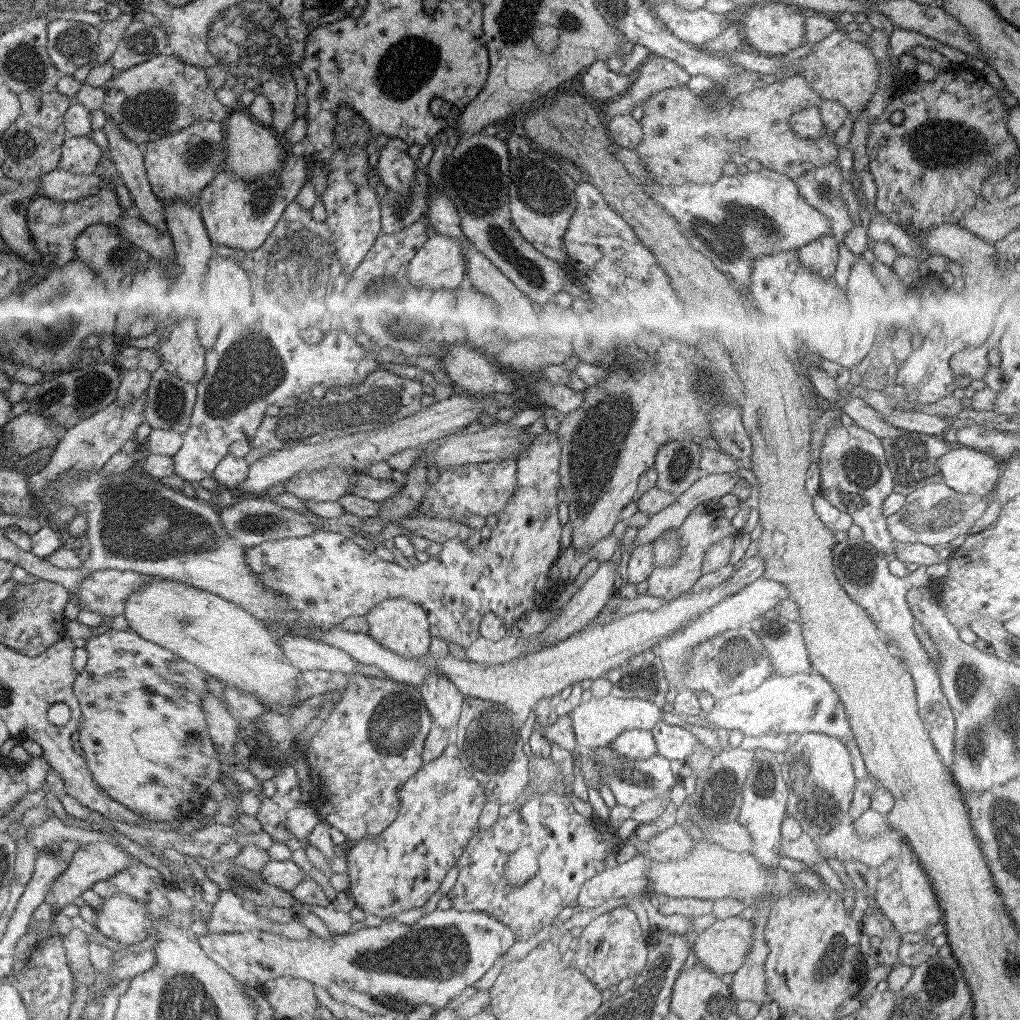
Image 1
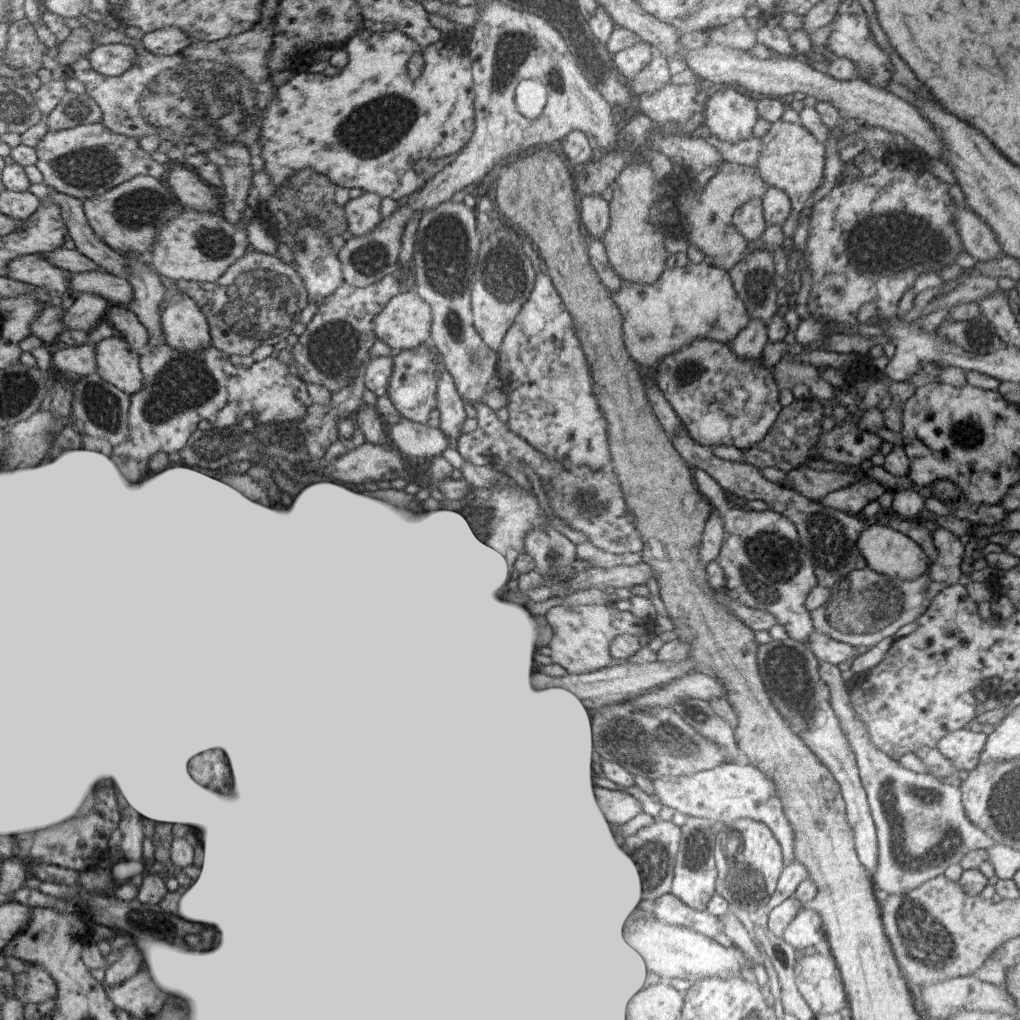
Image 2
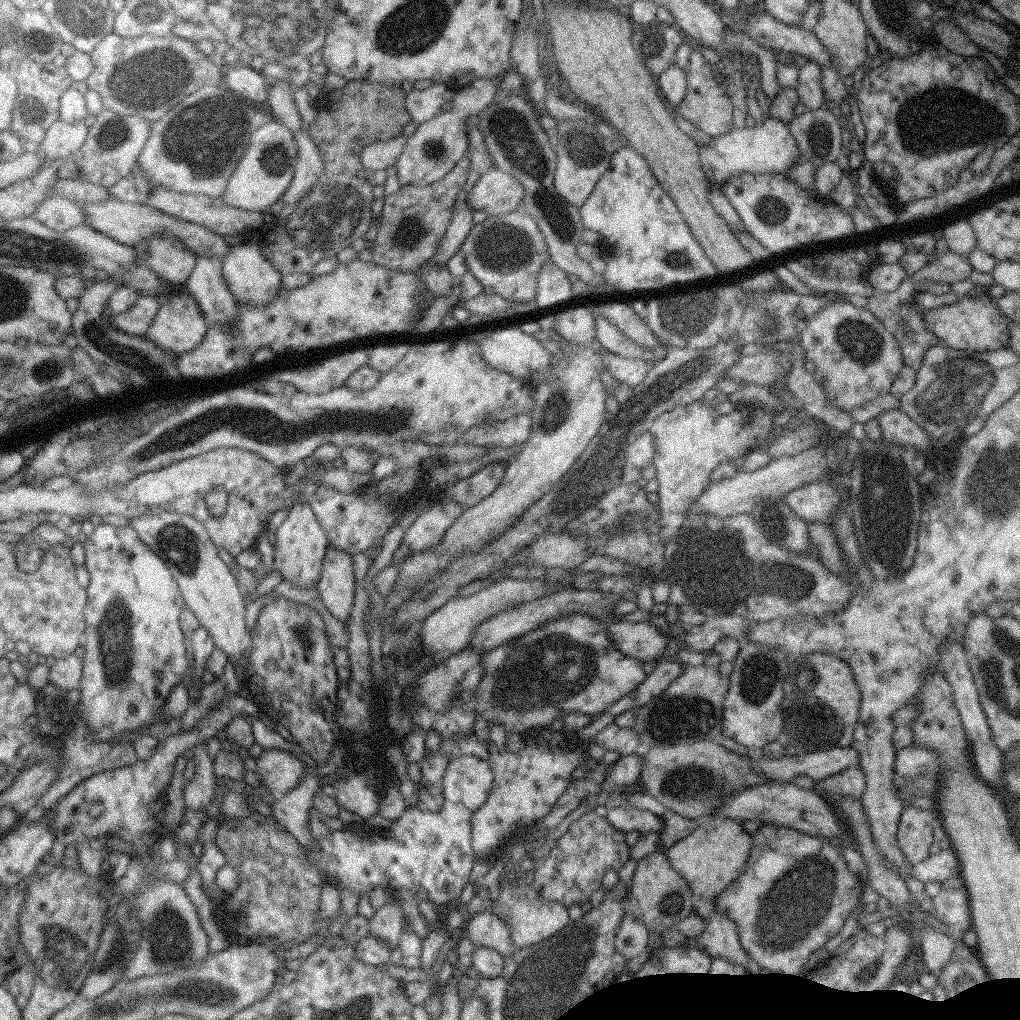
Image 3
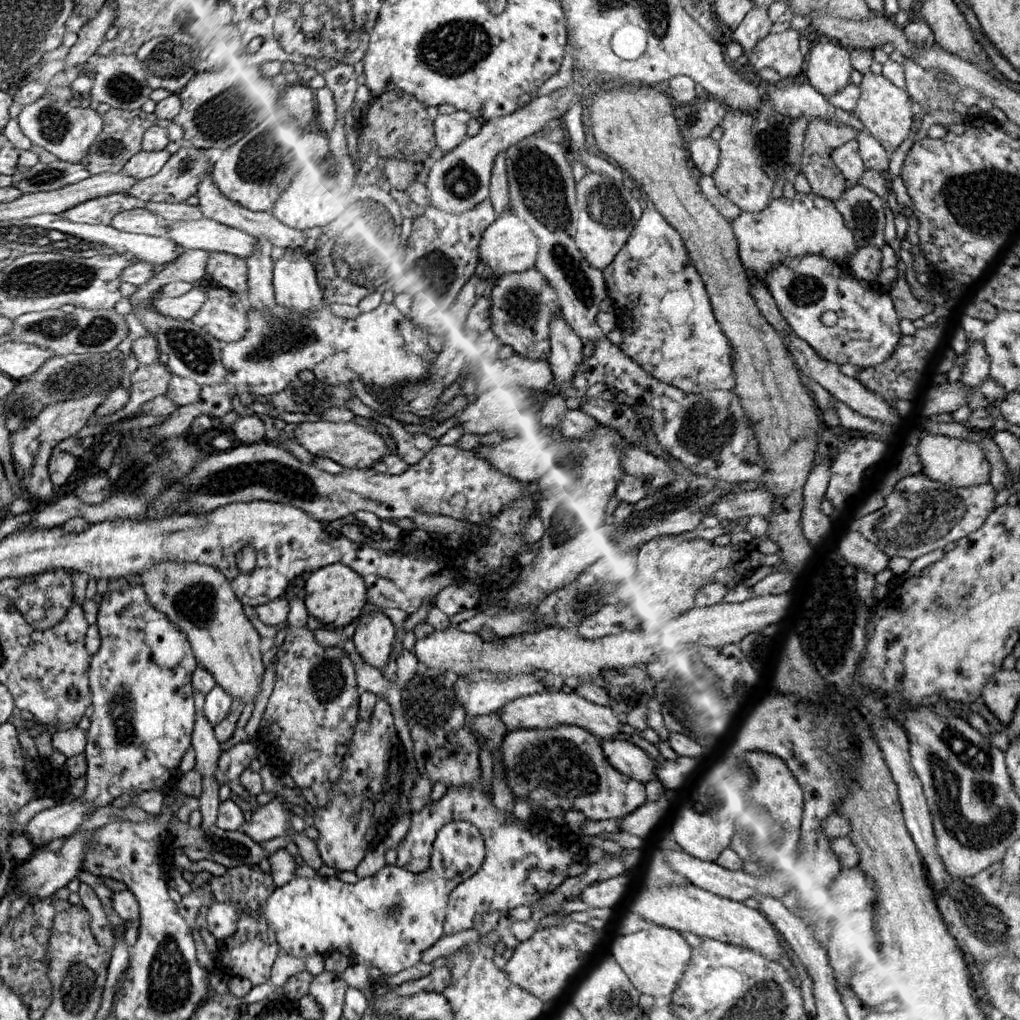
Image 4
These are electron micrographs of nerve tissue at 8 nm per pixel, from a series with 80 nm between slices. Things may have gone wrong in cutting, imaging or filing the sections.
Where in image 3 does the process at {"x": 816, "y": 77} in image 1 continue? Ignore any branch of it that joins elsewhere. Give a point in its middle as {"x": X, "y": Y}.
{"x": 841, "y": 28}

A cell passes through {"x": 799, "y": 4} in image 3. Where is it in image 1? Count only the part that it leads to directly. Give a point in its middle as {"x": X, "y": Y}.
{"x": 775, "y": 27}

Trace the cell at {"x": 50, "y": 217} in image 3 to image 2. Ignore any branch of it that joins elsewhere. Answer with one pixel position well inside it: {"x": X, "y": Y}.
{"x": 35, "y": 270}

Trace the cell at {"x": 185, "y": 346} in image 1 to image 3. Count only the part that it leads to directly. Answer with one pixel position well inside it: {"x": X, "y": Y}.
{"x": 179, "y": 327}

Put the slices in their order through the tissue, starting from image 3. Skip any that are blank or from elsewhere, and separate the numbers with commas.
3, 4, 2, 1

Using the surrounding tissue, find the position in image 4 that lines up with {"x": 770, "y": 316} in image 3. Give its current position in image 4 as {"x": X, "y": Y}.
{"x": 797, "y": 449}

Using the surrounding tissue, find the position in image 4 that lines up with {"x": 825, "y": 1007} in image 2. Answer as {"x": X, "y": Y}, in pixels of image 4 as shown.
{"x": 875, "y": 997}

